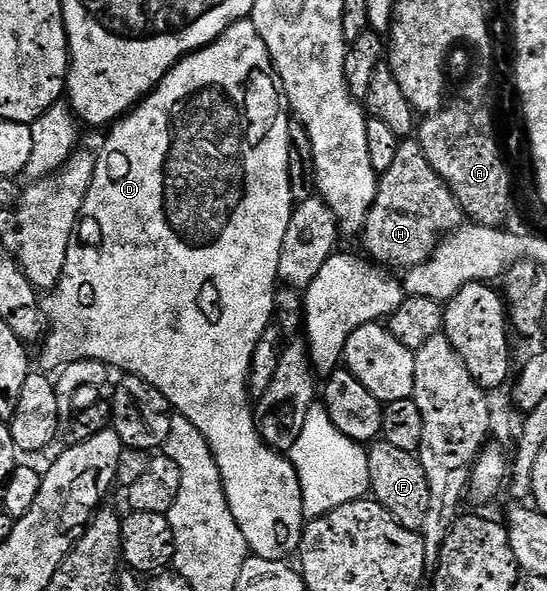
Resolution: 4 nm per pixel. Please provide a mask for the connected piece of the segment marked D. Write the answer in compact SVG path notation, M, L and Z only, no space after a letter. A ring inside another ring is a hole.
M241 18L245 19L231 24L210 47L205 47L186 59L184 56L180 65L174 68L173 75L185 79L185 83L162 82L144 100L140 110L118 119L108 128L109 140L102 145L101 152L98 150L95 155L97 168L81 210L82 217L75 232L75 242L69 248L67 265L61 280L57 282L55 290L44 304L47 330L43 340L45 356L42 357L41 363L46 367L42 367L46 372L53 373L65 364L96 359L113 369L122 367L122 372L138 375L140 379L155 385L155 389L159 389L159 393L167 397L174 412L191 421L209 442L209 448L218 463L231 513L246 537L250 552L264 559L285 561L290 558L288 555L292 551L294 554L300 548L301 533L307 522L301 496L301 482L297 470L293 467L293 460L261 440L261 435L257 432L255 407L251 399L249 403L249 385L251 386L253 358L257 346L264 331L275 319L273 300L275 288L279 283L279 257L283 253L287 225L291 221L295 206L289 180L289 131L285 127L277 128L281 123L281 114L286 114L287 100L277 71L267 53L267 45L263 37L259 37L259 29L255 29L252 18Z

